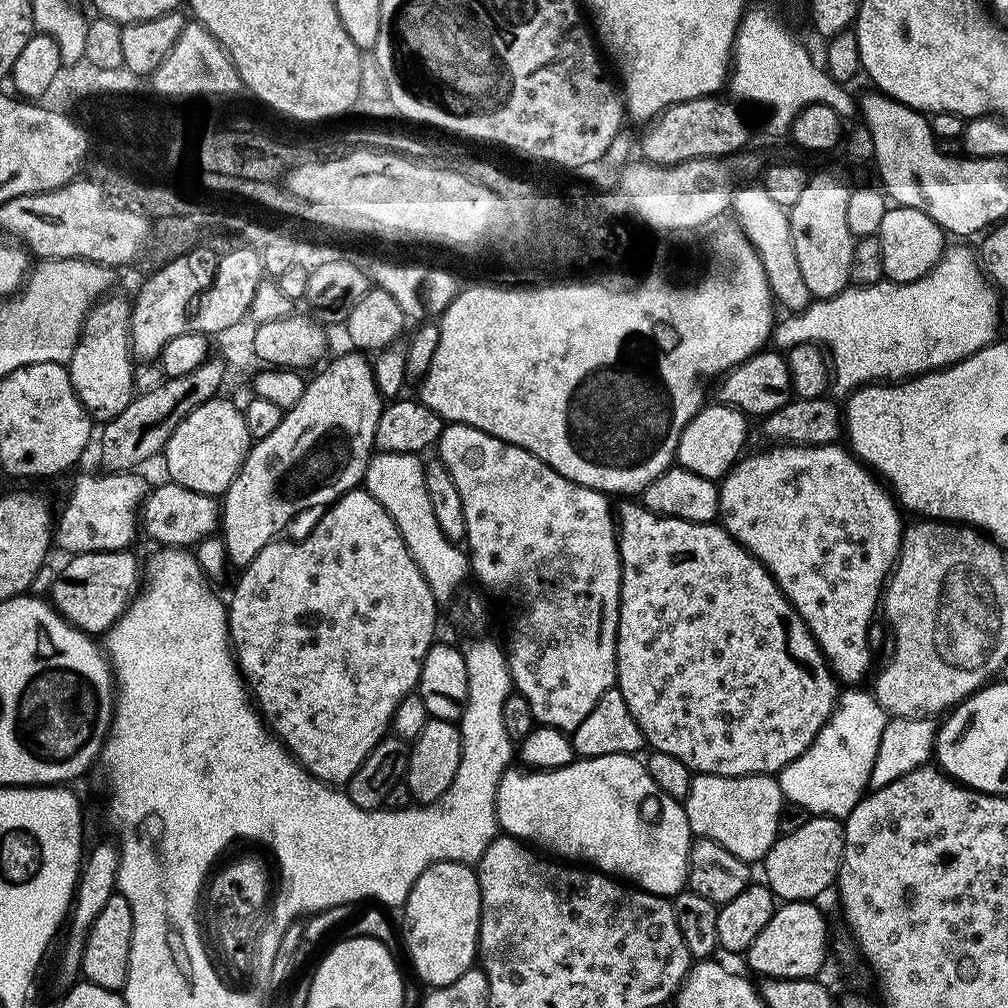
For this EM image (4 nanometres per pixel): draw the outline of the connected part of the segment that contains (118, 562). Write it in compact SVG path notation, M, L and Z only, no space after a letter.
M135 551L123 552L78 552L72 560L56 576L52 584L50 603L56 613L67 624L73 624L80 632L93 638L103 637L118 622L118 618L128 609L129 604L136 599L142 588L142 560L135 556Z

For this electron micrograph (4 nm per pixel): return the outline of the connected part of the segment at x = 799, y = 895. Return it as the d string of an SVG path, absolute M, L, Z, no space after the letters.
M809 815L806 826L793 832L777 835L764 855L766 884L777 901L811 900L815 901L828 887L837 883L844 849L844 826L834 816Z

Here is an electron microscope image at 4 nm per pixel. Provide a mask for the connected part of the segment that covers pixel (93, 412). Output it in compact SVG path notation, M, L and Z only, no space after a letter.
M105 294L92 305L88 316L80 327L80 337L74 346L74 354L66 361L68 377L74 386L74 394L78 394L78 402L87 410L96 422L107 422L118 418L126 406L130 406L133 396L137 395L136 372L132 369L134 357L131 344L131 314L133 301L127 296Z

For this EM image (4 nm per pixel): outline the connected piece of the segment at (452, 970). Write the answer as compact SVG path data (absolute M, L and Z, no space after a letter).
M441 860L438 864L432 864L430 867L427 868L427 870L422 873L419 878L416 879L414 882L414 886L410 890L410 894L408 895L408 899L404 901L402 905L402 911L404 911L404 928L402 924L402 936L403 939L406 941L406 948L408 944L408 956L410 959L412 959L412 964L414 967L416 967L416 972L418 975L421 976L422 979L425 980L426 983L428 983L428 986L431 986L432 988L445 988L447 984L450 982L454 982L458 978L462 978L462 974L466 974L466 970L470 967L473 967L477 963L478 960L478 945L480 943L480 887L478 886L478 878L476 877L475 871L469 865L467 864L455 864L454 862L450 862L449 860Z

